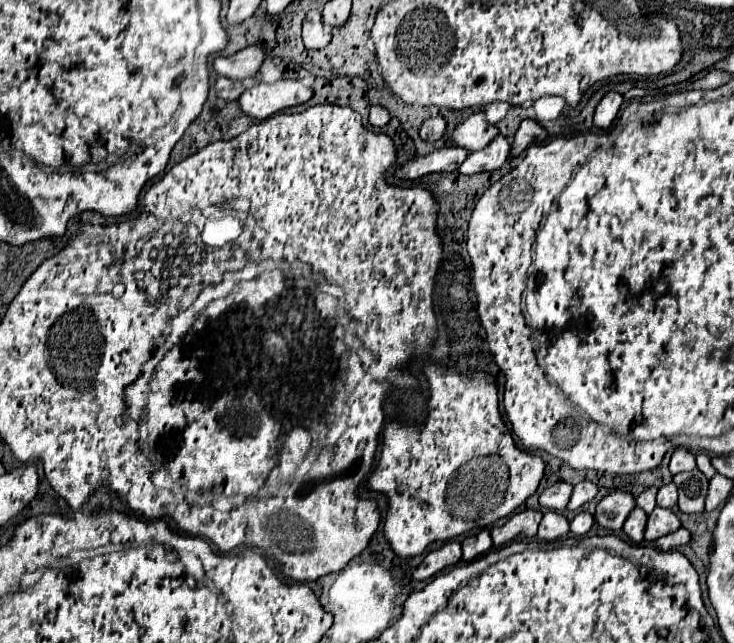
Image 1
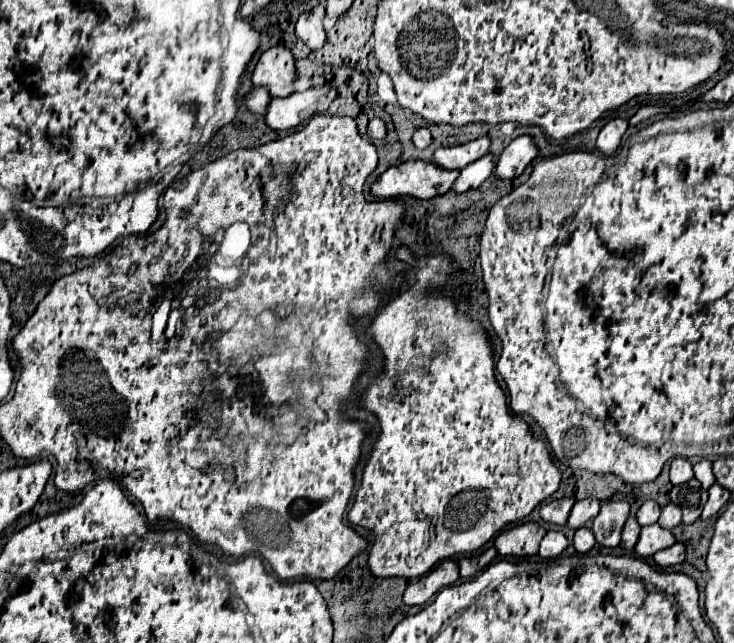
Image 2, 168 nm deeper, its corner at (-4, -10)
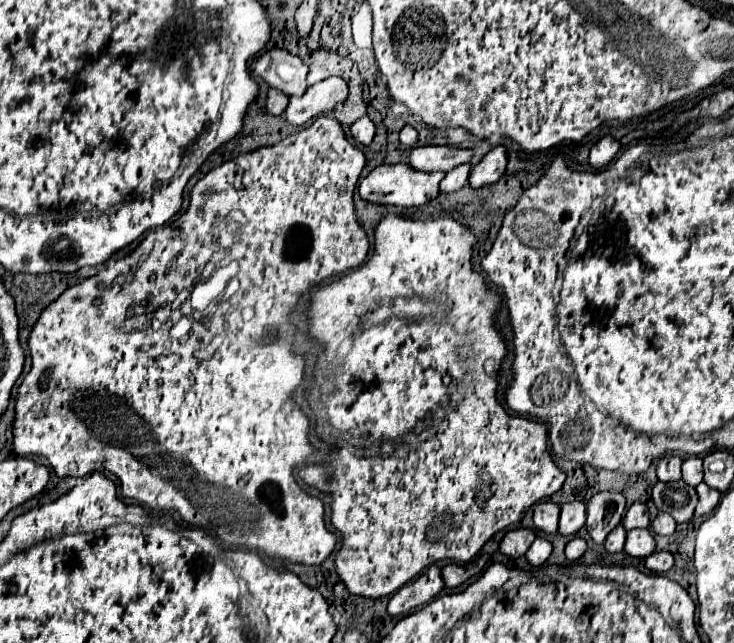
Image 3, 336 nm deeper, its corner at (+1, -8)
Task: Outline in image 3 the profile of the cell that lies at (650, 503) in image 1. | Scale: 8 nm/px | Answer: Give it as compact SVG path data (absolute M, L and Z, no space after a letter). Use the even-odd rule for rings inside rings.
M634 502L634 504L628 508L622 526L624 526L626 530L632 530L632 528L648 528L648 524L650 524L650 520L648 520L648 512L646 512L646 504Z

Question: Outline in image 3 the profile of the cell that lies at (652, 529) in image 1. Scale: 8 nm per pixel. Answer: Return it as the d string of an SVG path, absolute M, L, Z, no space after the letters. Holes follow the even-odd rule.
M636 528L636 530L628 530L626 532L626 544L624 544L624 552L628 556L634 558L646 558L654 552L654 538L650 534L650 530L646 528Z

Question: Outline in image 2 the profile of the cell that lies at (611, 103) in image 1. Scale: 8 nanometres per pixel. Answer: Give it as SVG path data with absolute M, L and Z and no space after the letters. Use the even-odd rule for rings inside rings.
M613 118L609 120L601 132L599 132L599 138L597 138L597 150L601 150L603 154L613 154L617 150L617 146L621 144L621 138L627 130L627 120L625 118Z

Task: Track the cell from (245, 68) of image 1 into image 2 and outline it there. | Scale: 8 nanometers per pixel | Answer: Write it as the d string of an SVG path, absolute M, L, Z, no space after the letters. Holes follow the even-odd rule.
M283 46L265 50L251 74L253 86L265 86L271 96L289 96L295 78L295 60Z

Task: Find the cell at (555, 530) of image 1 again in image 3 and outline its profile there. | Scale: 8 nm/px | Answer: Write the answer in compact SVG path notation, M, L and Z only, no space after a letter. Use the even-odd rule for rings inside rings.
M536 538L524 556L532 568L540 568L548 560L550 552L552 552L552 544L546 538Z

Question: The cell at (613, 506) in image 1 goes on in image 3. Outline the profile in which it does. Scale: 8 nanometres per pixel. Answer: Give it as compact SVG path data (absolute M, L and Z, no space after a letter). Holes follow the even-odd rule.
M598 492L594 494L588 502L586 502L586 530L590 534L590 538L596 542L596 544L602 544L608 536L610 530L614 530L622 516L624 516L624 510L626 510L626 500L620 492Z

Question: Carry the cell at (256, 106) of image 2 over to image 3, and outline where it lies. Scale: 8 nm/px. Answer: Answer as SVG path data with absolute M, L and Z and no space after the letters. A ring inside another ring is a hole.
M272 88L268 92L268 100L266 100L266 110L274 116L280 116L284 112L284 108L288 106L288 96L276 88Z

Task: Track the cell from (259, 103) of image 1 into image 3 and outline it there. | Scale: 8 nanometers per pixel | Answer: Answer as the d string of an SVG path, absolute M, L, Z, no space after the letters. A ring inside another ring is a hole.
M332 76L332 78L326 78L326 80L310 86L304 96L300 96L300 98L292 96L284 116L290 124L300 126L324 112L334 110L334 106L338 102L344 102L346 98L348 98L346 80Z

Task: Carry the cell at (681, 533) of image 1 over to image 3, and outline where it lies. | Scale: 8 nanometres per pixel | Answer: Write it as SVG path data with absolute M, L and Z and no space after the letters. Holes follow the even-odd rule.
M652 552L646 558L646 568L652 572L668 572L674 564L674 556L670 552Z

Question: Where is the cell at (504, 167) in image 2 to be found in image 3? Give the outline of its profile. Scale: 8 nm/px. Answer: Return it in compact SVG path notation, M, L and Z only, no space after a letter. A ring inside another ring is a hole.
M502 146L492 148L480 164L476 164L468 176L468 184L472 188L482 188L498 182L506 170L506 150Z

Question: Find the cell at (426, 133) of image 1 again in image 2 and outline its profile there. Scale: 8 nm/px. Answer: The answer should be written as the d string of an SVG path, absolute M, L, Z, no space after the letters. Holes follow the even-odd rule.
M419 128L419 130L415 132L415 136L413 136L413 142L415 142L415 146L417 146L419 150L425 150L425 148L433 142L431 130L429 130L429 128Z

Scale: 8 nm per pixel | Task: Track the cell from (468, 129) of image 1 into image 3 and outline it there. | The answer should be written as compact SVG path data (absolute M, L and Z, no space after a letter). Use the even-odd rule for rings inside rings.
M418 146L410 150L408 164L422 172L448 172L460 164L468 164L472 150L452 146Z

